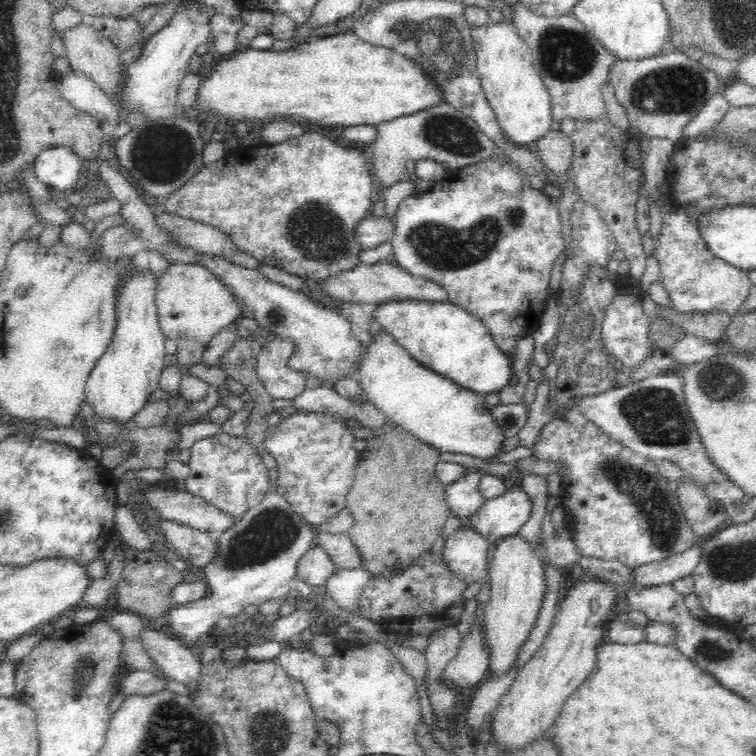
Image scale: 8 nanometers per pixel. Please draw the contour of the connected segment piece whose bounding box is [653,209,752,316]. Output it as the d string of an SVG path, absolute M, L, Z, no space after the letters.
M674 209L664 214L653 254L660 267L657 281L670 293L670 299L674 301L678 312L718 309L734 316L735 310L749 295L752 284L747 271L714 255L698 229L680 210Z

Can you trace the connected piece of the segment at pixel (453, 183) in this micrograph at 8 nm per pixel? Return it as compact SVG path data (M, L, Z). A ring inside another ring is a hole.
M484 160L479 164L450 172L446 178L432 182L425 192L407 196L400 202L395 212L397 228L395 229L395 235L390 240L393 246L393 255L398 265L406 269L410 274L442 285L448 293L449 301L459 307L464 307L482 319L486 327L488 327L488 331L492 333L498 347L509 355L513 355L521 336L526 338L526 336L530 336L540 328L540 320L542 320L542 315L549 301L548 288L550 288L552 268L554 268L556 260L562 255L562 250L565 247L561 216L557 203L550 201L550 197L540 190L530 188L528 176L513 166L506 163L506 161Z

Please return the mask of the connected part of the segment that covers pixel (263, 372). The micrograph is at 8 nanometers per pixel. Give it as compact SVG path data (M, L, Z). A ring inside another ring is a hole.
M278 335L264 344L259 351L258 377L273 399L293 401L310 384L305 372L294 371L287 366L288 360L296 352L298 352L296 341Z

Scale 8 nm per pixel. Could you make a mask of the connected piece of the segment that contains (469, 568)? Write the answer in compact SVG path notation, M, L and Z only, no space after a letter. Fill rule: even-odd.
M459 526L445 540L445 546L442 552L445 553L445 560L448 565L455 571L458 576L463 578L463 581L469 585L477 582L483 584L483 594L489 587L488 577L490 570L491 544L485 536L478 533L474 527Z

